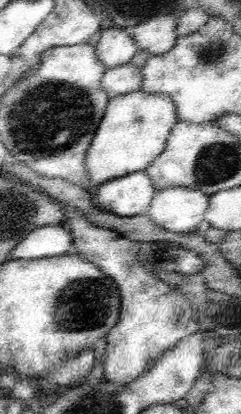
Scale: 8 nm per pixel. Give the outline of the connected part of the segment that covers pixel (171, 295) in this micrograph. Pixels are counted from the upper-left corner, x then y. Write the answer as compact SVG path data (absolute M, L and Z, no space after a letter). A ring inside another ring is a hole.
M72 207L68 209L68 221L70 231L74 235L74 247L78 249L78 253L83 259L92 261L105 275L114 279L118 284L120 292L121 307L118 323L106 333L106 341L108 341L108 349L106 349L106 363L104 363L104 375L106 379L116 381L116 383L130 383L136 379L145 369L148 369L167 349L177 345L182 339L190 335L200 332L200 326L196 323L196 313L192 311L191 303L174 287L162 281L156 276L150 268L142 267L140 261L140 253L138 251L138 243L124 239L122 235L118 235L116 231L110 231L106 227L96 227L90 225L82 211Z

